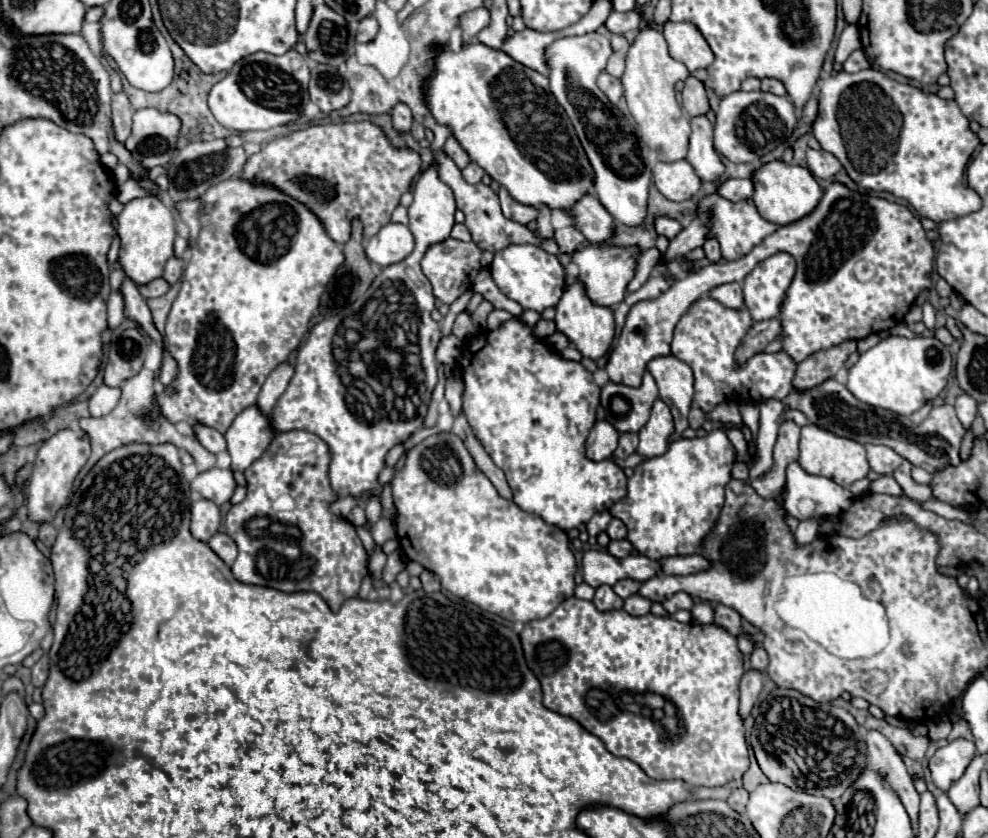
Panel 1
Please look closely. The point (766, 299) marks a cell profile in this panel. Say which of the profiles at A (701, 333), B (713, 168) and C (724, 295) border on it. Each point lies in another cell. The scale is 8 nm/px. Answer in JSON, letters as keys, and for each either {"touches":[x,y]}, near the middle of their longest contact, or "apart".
{"A":{"touches":[749,313]},"B":"apart","C":{"touches":[742,295]}}

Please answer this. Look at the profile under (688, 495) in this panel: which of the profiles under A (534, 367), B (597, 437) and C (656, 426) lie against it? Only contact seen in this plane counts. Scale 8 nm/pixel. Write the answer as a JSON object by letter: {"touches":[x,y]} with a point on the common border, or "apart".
{"A":{"touches":[623,496]},"B":"apart","C":{"touches":[660,455]}}

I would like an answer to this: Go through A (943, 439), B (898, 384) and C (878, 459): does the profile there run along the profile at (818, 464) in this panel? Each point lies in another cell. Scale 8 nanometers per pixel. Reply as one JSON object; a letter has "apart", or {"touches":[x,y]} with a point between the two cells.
{"A":{"touches":[836,433]},"B":"apart","C":{"touches":[867,458]}}

